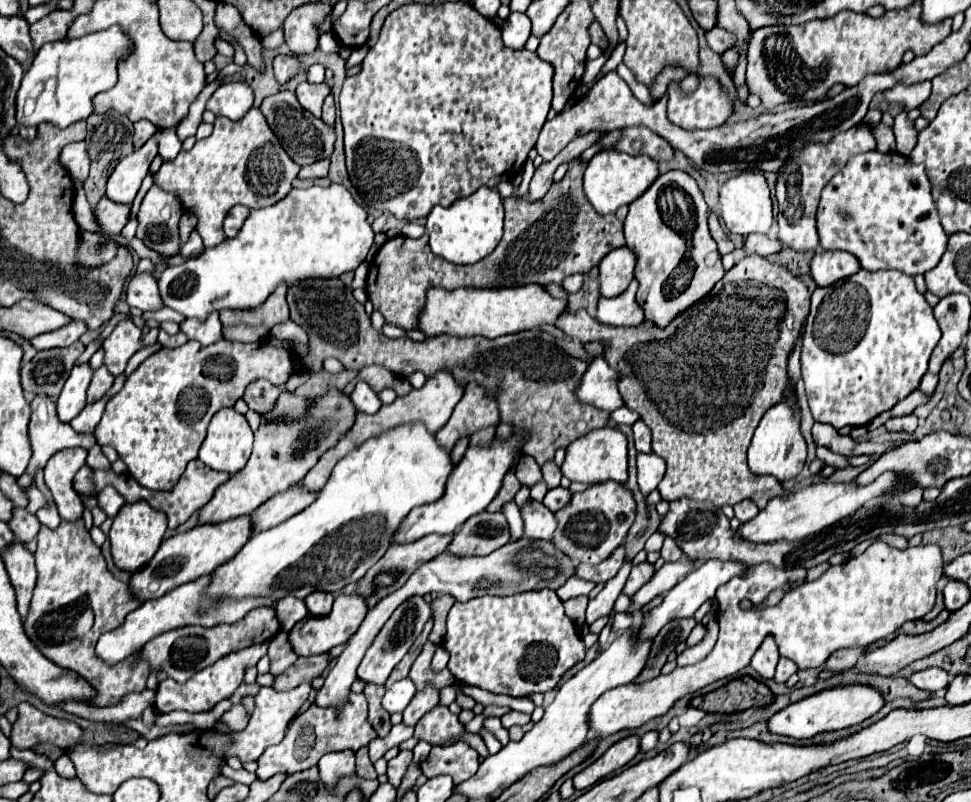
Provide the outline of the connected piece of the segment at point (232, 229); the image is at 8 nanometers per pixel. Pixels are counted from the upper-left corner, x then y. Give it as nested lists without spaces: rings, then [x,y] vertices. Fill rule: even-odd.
[[[243,205],[233,207],[233,209],[229,211],[229,215],[227,215],[225,223],[223,223],[225,235],[227,235],[227,237],[237,235],[237,229],[241,229],[241,227],[243,227],[243,223],[245,223],[245,219],[247,219],[247,217],[249,217],[249,209],[247,209],[247,207],[243,207]]]

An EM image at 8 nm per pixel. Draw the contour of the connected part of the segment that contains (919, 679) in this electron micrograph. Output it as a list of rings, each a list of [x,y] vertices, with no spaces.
[[[931,667],[931,669],[923,669],[923,671],[919,671],[919,673],[913,673],[913,675],[909,677],[909,681],[911,681],[917,689],[935,693],[935,691],[945,689],[945,687],[951,683],[951,677],[949,677],[949,673],[945,673],[943,669]]]

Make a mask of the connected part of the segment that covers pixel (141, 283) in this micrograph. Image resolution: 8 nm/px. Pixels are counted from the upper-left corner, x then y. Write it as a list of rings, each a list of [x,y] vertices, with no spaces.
[[[135,273],[125,287],[125,301],[129,307],[139,307],[141,311],[157,311],[163,307],[157,281],[151,273]]]

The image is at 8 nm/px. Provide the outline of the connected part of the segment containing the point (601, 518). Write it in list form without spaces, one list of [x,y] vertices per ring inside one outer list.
[[[607,481],[591,485],[583,493],[575,493],[571,503],[555,513],[555,519],[559,527],[555,531],[553,545],[575,563],[597,565],[605,561],[623,543],[635,519],[635,501],[623,485]]]

